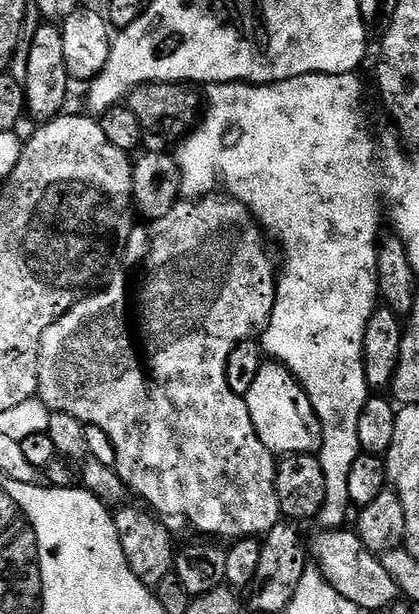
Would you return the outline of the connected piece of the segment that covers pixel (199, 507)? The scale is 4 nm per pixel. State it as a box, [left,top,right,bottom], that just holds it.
[36,196,282,540]

